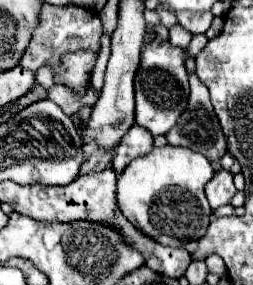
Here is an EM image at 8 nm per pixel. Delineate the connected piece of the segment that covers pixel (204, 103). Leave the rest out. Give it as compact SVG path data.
M195 72L189 76L189 82L191 82L191 96L189 96L187 110L181 114L179 122L175 124L175 128L171 128L171 132L167 134L167 142L171 146L191 148L195 152L201 152L211 162L219 162L223 158L223 154L227 152L227 142L225 142L225 136L221 132L221 126L219 126L219 120L215 116L215 110L211 106L209 90L201 84L201 80L197 78Z

